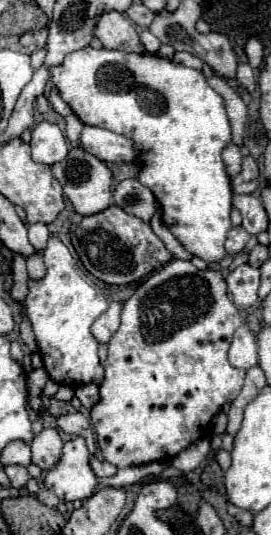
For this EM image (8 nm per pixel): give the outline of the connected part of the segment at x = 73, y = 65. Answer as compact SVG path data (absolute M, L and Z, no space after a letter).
M90 45L66 55L64 63L52 69L52 85L60 91L60 97L72 107L78 119L86 125L98 125L102 129L132 137L140 149L144 149L144 169L138 181L144 183L162 205L162 219L172 235L184 245L184 249L206 263L220 261L224 251L226 233L232 211L230 177L222 163L222 149L232 141L230 123L224 111L222 97L206 83L204 75L186 65L174 63L150 53L126 53L110 49L92 49Z

